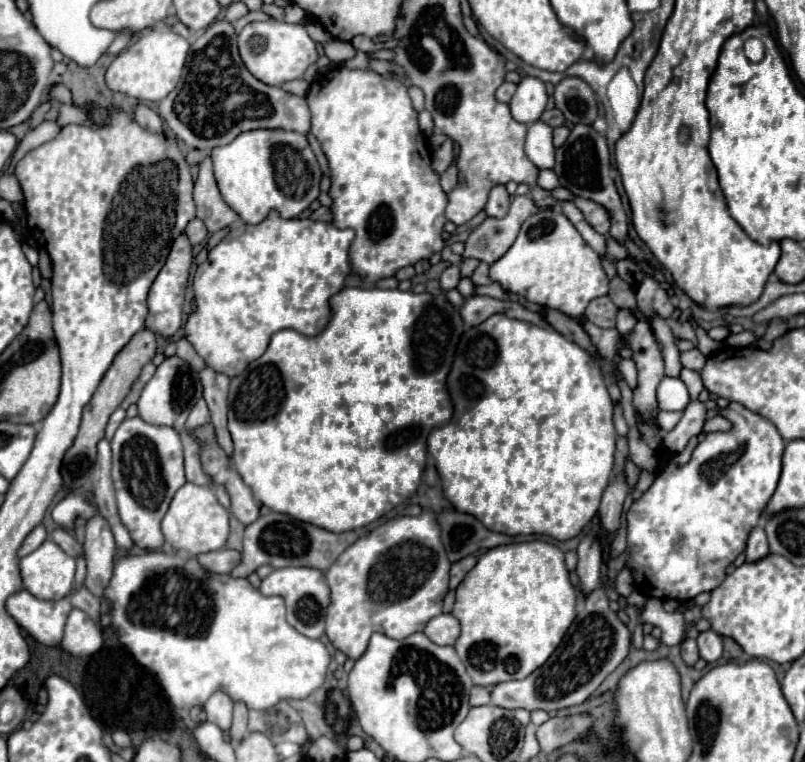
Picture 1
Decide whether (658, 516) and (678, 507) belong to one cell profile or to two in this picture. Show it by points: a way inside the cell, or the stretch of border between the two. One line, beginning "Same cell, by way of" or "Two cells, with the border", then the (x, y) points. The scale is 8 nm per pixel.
Same cell, by way of (671, 519)

